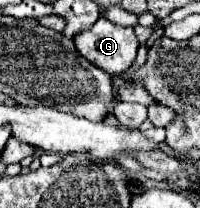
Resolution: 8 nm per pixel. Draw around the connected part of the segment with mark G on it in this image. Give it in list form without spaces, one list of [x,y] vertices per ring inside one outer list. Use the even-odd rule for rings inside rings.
[[[105,17],[79,35],[75,35],[77,51],[91,61],[95,67],[107,71],[109,75],[121,75],[127,71],[137,57],[137,37],[131,27],[121,27]]]

